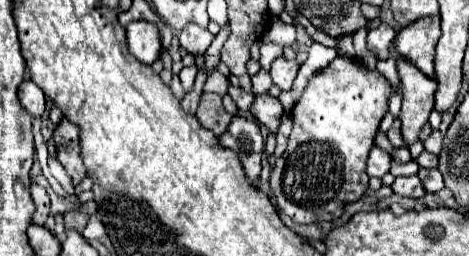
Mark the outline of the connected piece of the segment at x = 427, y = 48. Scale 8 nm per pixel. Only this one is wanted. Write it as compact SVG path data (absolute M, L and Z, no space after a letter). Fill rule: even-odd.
M439 18L415 20L415 24L409 24L397 34L391 52L417 66L425 76L433 78L433 58L439 36L441 36Z

